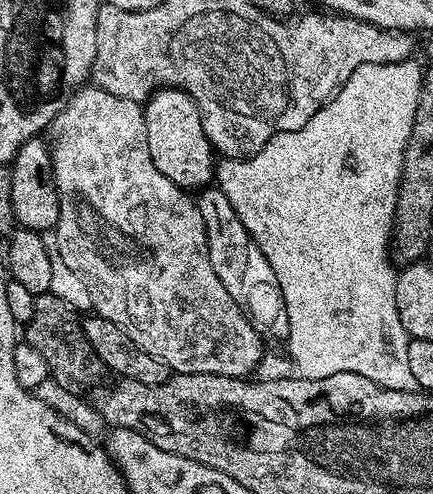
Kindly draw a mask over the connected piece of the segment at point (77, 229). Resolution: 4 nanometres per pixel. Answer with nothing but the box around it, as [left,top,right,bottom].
[46,86,264,378]

